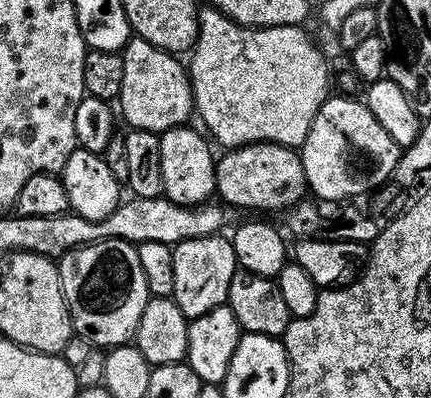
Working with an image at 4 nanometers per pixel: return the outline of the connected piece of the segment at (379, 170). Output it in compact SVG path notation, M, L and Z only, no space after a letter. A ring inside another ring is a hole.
M353 96L326 98L307 132L305 143L299 147L308 189L318 199L339 203L386 185L393 177L401 151L402 147L387 134L366 103Z

